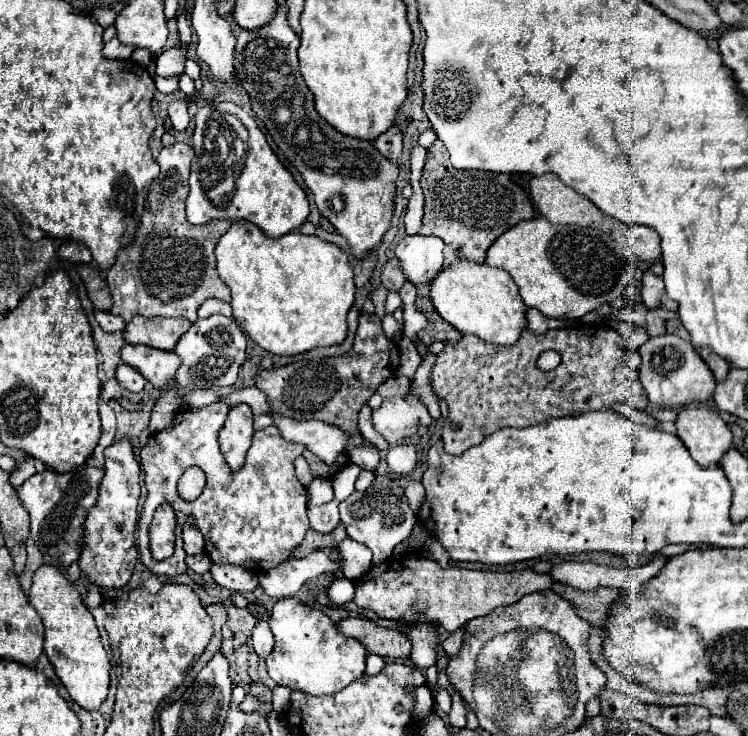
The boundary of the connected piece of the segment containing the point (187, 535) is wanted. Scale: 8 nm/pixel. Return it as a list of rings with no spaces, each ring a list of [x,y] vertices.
[[[192,519],[184,525],[182,537],[184,537],[184,551],[186,551],[186,555],[200,555],[200,553],[204,553],[202,533],[196,531],[196,527],[192,525]]]

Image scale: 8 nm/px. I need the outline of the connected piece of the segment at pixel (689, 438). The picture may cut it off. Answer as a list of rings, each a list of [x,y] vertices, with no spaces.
[[[688,405],[678,413],[678,437],[702,467],[720,465],[732,447],[732,431],[706,405]]]

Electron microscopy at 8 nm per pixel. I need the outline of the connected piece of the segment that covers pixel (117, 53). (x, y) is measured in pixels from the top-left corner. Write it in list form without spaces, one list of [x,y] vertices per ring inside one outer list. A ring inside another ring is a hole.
[[[110,39],[108,43],[104,43],[104,49],[102,53],[108,57],[108,59],[128,59],[132,55],[134,47],[128,47],[128,45],[120,45],[118,39]]]

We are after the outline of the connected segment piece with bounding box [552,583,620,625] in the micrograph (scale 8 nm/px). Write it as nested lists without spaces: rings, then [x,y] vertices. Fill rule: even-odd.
[[[554,583],[552,589],[554,589],[560,597],[572,601],[572,605],[574,605],[576,611],[578,611],[578,615],[580,615],[582,619],[588,619],[592,625],[596,625],[596,623],[598,623],[598,625],[606,623],[608,613],[610,613],[610,609],[612,609],[614,601],[620,597],[620,591],[618,591],[616,587],[598,587],[596,591],[582,593],[582,591],[572,589],[572,587],[564,585],[564,583]]]

